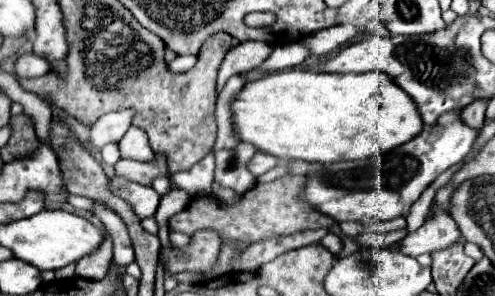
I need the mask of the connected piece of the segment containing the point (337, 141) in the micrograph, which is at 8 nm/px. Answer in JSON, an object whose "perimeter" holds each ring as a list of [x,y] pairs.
{"perimeter":[[[282,70],[282,72],[272,72],[266,74],[264,78],[258,78],[254,82],[248,82],[232,100],[230,104],[232,110],[232,126],[236,130],[236,136],[240,142],[248,142],[252,144],[258,152],[264,154],[272,154],[280,160],[306,160],[306,162],[322,162],[322,164],[330,164],[330,162],[340,162],[340,160],[362,160],[368,156],[378,156],[384,152],[390,152],[392,148],[412,140],[422,128],[424,122],[420,120],[420,114],[416,110],[416,106],[412,104],[412,100],[408,98],[408,94],[400,88],[396,88],[396,84],[392,84],[390,76],[384,76],[384,72],[366,72],[366,74],[324,74],[324,72],[310,72],[310,70]]]}

